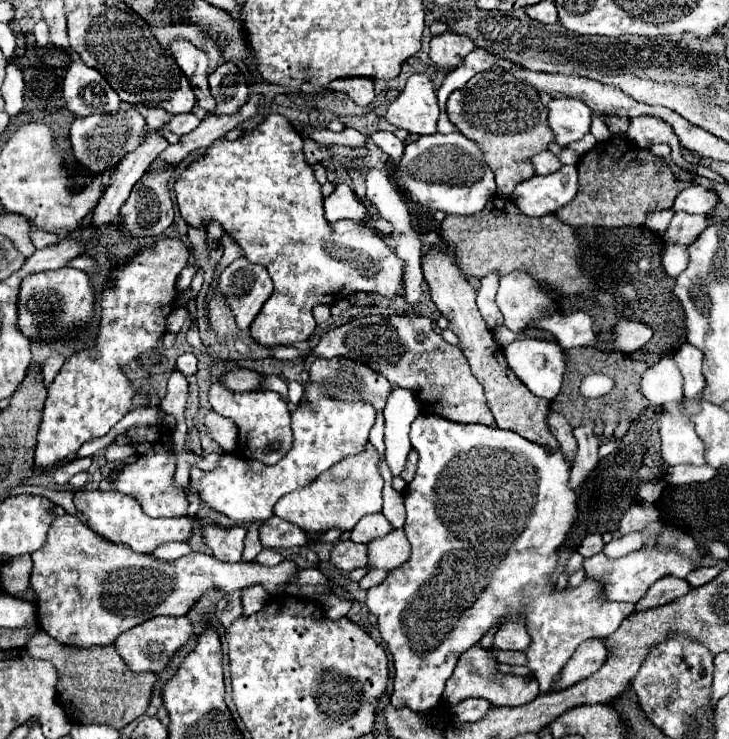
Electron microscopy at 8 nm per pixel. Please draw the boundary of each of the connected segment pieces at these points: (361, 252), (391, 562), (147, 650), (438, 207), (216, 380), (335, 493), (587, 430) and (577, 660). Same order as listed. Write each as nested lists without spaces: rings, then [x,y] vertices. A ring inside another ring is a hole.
[[[268,115],[250,135],[236,141],[226,141],[224,137],[208,147],[208,153],[194,161],[176,181],[176,199],[182,217],[188,225],[198,227],[216,219],[222,229],[238,243],[244,257],[268,269],[274,281],[274,293],[264,303],[256,321],[250,325],[250,335],[264,347],[292,345],[306,341],[314,329],[316,321],[312,307],[318,303],[338,303],[350,293],[368,291],[380,293],[384,297],[396,297],[402,285],[402,261],[394,251],[368,227],[360,227],[354,221],[328,225],[322,209],[320,183],[314,177],[312,167],[304,159],[304,139],[282,115]]]
[[[401,528],[368,544],[368,563],[371,568],[396,569],[410,557],[410,553],[411,545]]]
[[[152,617],[132,629],[128,629],[126,633],[118,635],[114,645],[118,649],[118,655],[124,659],[124,663],[128,665],[128,669],[132,669],[134,673],[164,673],[170,663],[172,657],[178,649],[182,649],[194,635],[194,627],[190,623],[188,617]]]
[[[462,133],[422,135],[406,145],[394,169],[394,181],[406,199],[432,211],[444,211],[446,215],[474,215],[496,193],[494,173],[486,165],[482,149]]]
[[[220,361],[212,365],[214,377],[212,377],[212,387],[210,387],[210,405],[216,413],[232,419],[238,425],[238,453],[248,459],[262,461],[266,465],[274,465],[288,453],[292,445],[292,429],[290,429],[290,411],[286,401],[276,393],[276,391],[248,391],[248,393],[234,393],[228,391],[226,387],[220,385],[220,377],[237,369],[232,361]],[[272,443],[280,443],[278,449],[272,449]]]
[[[364,445],[360,453],[344,457],[306,487],[280,497],[280,501],[274,505],[274,515],[300,527],[306,533],[324,533],[328,529],[340,529],[342,533],[348,533],[364,515],[382,511],[384,479],[378,465],[378,449],[374,445]]]
[[[586,423],[584,427],[574,429],[574,437],[578,441],[578,453],[576,453],[572,471],[570,471],[570,487],[572,489],[578,489],[598,465],[600,439],[596,439],[592,435],[592,427],[594,427],[594,423]]]
[[[584,641],[576,653],[570,657],[570,661],[562,667],[562,671],[558,673],[556,681],[552,683],[550,691],[560,691],[560,689],[568,689],[572,685],[576,685],[578,681],[590,677],[592,673],[596,673],[604,661],[606,661],[606,645],[604,641]]]

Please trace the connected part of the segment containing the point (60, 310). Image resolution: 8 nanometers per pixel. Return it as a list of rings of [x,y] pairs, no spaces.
[[[62,267],[56,271],[36,273],[20,285],[18,297],[18,327],[28,339],[62,339],[66,331],[90,323],[94,311],[94,289],[88,275],[78,269]]]

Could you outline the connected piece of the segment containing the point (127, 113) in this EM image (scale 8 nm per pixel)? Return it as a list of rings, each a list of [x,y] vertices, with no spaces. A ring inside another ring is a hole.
[[[124,107],[110,115],[82,117],[82,119],[76,119],[70,127],[72,153],[80,163],[80,167],[86,169],[88,173],[102,173],[112,165],[116,165],[116,161],[120,161],[122,155],[136,149],[136,143],[144,139],[146,131],[148,131],[148,125],[134,107]]]

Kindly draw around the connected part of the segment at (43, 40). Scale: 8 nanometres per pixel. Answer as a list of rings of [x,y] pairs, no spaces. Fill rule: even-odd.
[[[40,19],[40,21],[36,21],[36,25],[34,25],[34,37],[36,37],[37,45],[48,45],[50,41],[50,33],[48,33],[48,25],[46,25],[46,21],[44,19]]]

